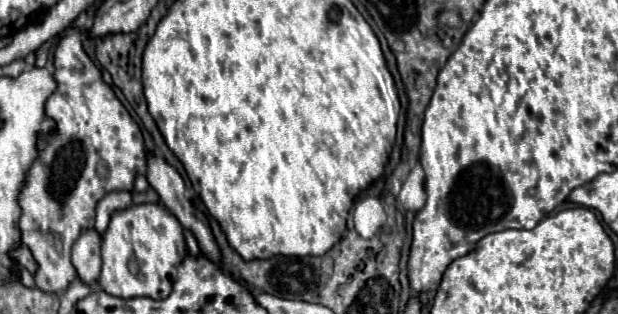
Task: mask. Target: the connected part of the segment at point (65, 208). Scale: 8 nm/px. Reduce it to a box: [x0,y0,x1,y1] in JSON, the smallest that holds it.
[20,28,146,292]

